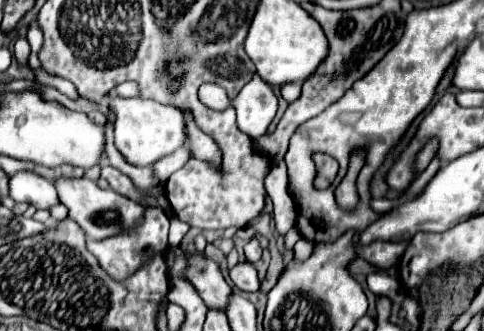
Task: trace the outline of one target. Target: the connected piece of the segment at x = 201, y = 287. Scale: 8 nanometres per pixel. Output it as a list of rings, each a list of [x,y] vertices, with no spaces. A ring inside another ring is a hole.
[[[188,257],[186,279],[196,287],[208,309],[218,307],[218,311],[226,311],[232,289],[214,261],[202,257]]]

